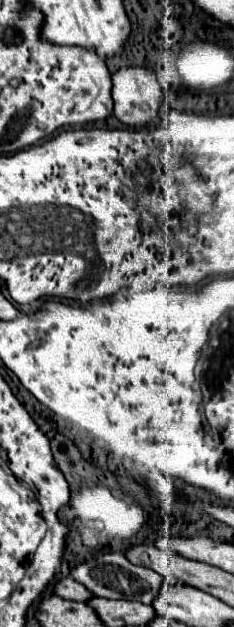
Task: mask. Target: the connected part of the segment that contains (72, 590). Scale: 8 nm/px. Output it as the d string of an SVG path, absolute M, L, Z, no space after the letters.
M65 577L59 583L55 583L55 595L63 597L63 599L71 599L71 601L87 601L93 599L95 595L91 595L91 591L87 591L87 587L83 587L79 581Z

